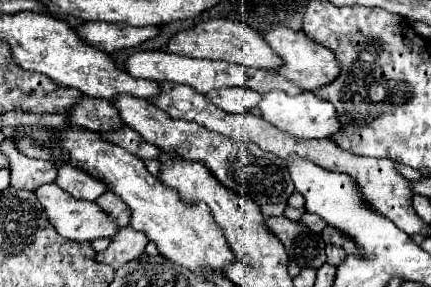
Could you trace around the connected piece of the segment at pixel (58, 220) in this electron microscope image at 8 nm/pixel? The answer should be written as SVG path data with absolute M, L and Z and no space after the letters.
M55 183L39 187L35 191L35 195L45 205L45 213L49 217L49 221L53 223L53 227L57 229L57 233L65 239L71 239L71 241L93 241L93 239L101 239L101 237L113 239L117 235L117 231L121 229L101 207L97 207L91 201L81 201L81 199L69 197L69 193L65 193Z

